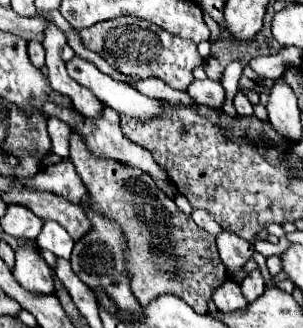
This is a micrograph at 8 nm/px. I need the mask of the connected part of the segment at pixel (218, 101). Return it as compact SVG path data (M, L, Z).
M192 80L190 86L186 88L186 92L190 94L190 98L196 102L196 104L206 104L206 106L212 106L212 108L222 108L224 104L224 88L218 80Z

